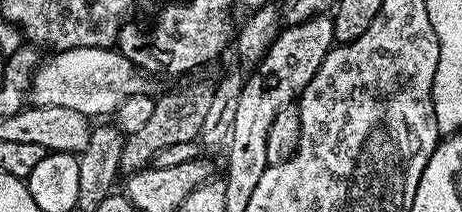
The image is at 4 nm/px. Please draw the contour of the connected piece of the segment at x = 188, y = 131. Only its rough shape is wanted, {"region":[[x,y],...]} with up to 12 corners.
{"region":[[214,86],[158,96],[126,136],[120,172],[152,166],[161,149],[198,140]]}

